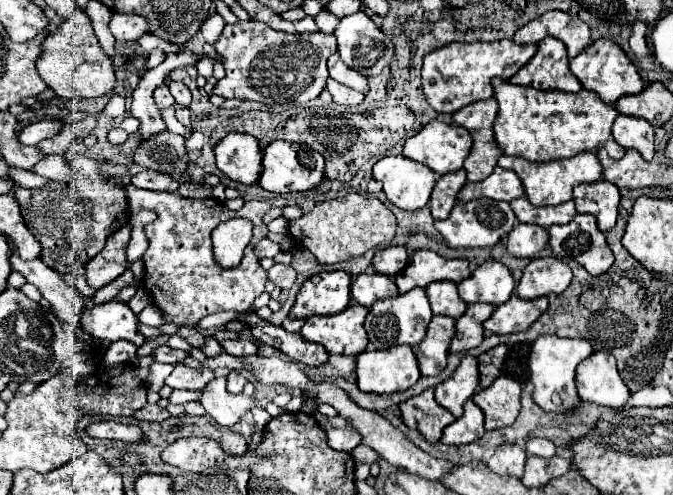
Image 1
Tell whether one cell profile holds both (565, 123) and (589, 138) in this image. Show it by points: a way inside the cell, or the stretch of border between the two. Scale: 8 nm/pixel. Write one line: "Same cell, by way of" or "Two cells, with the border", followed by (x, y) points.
Same cell, by way of (578, 127)

